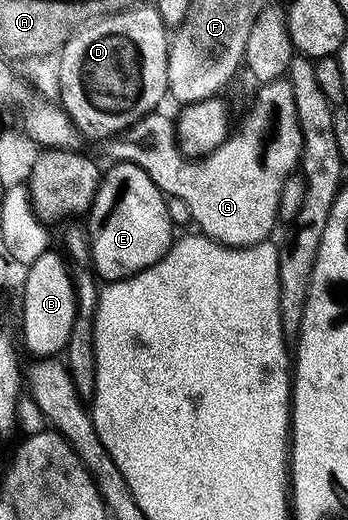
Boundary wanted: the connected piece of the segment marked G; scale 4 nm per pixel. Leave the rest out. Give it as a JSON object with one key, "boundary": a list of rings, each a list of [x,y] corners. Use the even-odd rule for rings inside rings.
{"boundary":[[[287,77],[279,78],[273,82],[265,82],[259,87],[260,91],[256,94],[256,99],[252,102],[252,107],[248,110],[248,115],[240,122],[240,127],[233,129],[228,135],[228,139],[222,143],[214,152],[205,154],[203,158],[190,159],[180,151],[180,145],[176,143],[176,127],[171,117],[160,114],[161,112],[153,112],[144,118],[139,118],[136,123],[129,129],[123,130],[121,134],[116,135],[107,143],[108,154],[112,160],[116,162],[133,162],[138,168],[142,168],[142,172],[146,172],[146,176],[150,176],[150,180],[154,180],[154,184],[168,198],[177,198],[178,200],[186,200],[186,208],[190,208],[190,216],[192,222],[197,226],[199,233],[205,238],[211,238],[213,242],[220,242],[223,246],[253,246],[259,242],[269,241],[273,237],[272,229],[278,226],[280,213],[278,212],[278,196],[282,196],[282,184],[286,184],[286,180],[294,173],[297,173],[300,165],[300,157],[302,156],[302,128],[298,128],[298,112],[294,109],[294,88],[288,82]]]}

